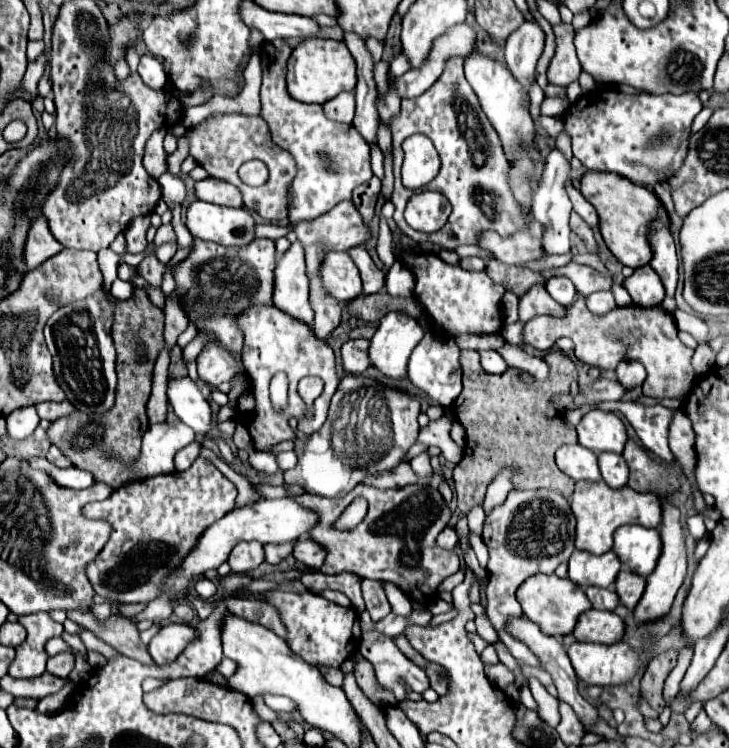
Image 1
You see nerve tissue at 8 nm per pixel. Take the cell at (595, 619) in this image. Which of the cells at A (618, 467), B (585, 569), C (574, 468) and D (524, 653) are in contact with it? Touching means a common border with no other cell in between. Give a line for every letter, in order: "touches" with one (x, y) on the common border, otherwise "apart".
A: apart
B: apart
C: apart
D: apart

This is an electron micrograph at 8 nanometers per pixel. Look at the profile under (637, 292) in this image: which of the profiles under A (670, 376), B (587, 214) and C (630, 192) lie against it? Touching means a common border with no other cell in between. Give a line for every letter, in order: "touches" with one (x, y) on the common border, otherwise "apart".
A: touches (645, 307)
B: apart
C: touches (641, 266)

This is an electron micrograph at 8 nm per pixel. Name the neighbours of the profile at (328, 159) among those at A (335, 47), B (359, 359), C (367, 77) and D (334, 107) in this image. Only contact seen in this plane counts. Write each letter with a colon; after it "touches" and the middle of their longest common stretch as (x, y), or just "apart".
A: touches (287, 86)
B: apart
C: touches (360, 134)
D: touches (333, 119)

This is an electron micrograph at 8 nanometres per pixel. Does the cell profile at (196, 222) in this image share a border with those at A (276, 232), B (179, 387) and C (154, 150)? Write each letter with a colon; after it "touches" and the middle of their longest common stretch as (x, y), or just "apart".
A: touches (256, 230)
B: apart
C: apart

